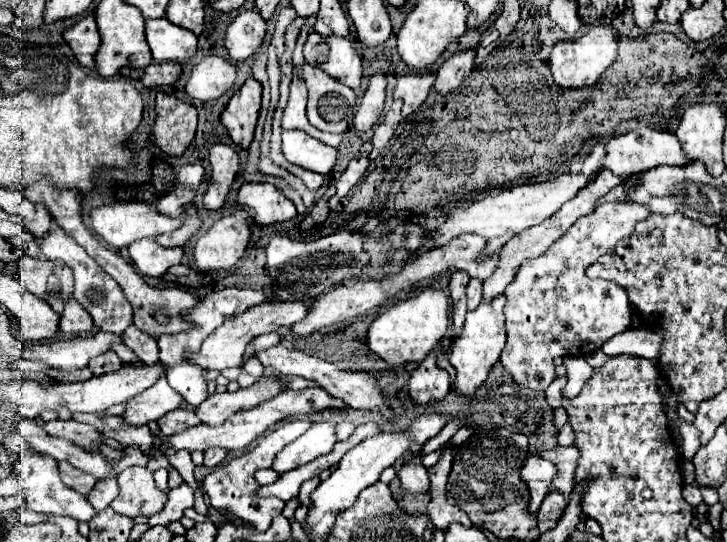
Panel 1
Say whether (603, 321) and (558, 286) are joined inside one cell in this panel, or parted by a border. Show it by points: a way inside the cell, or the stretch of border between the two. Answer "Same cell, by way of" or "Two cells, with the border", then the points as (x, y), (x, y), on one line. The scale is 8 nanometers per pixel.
Same cell, by way of (578, 299), (570, 286)

